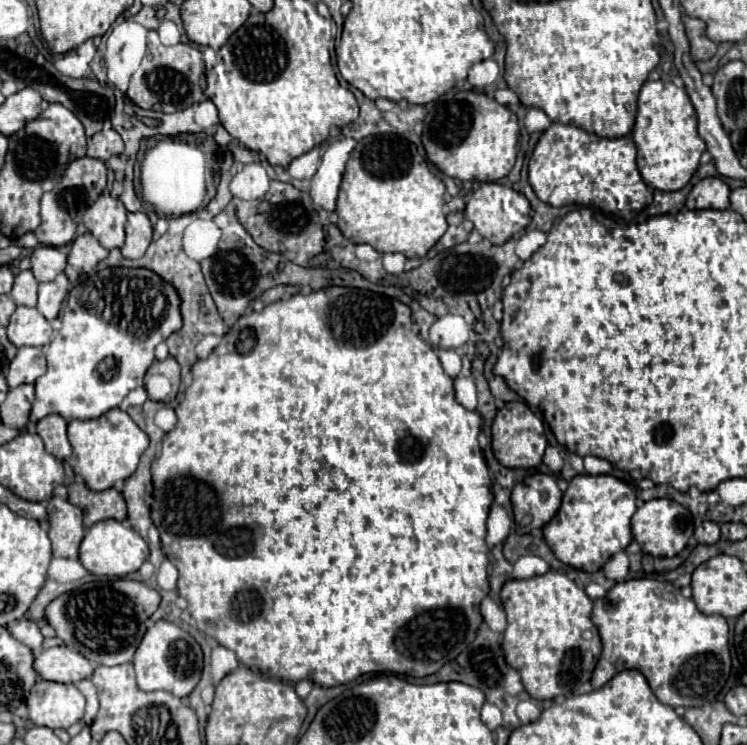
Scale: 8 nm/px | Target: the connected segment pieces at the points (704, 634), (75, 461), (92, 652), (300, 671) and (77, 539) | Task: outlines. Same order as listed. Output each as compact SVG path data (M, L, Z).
M634 578L617 582L603 598L595 600L593 624L599 628L603 652L595 666L591 686L597 690L609 682L617 672L633 668L641 670L649 686L653 684L653 694L667 706L685 706L695 708L707 702L713 702L723 690L731 674L731 656L729 656L729 626L723 616L707 616L697 610L691 598L683 598L681 590L671 582L652 578Z
M113 408L95 420L69 420L67 434L73 446L69 464L75 474L85 478L85 484L91 490L107 490L115 486L117 480L129 478L135 472L141 454L149 446L147 434L119 408Z
M95 580L61 594L47 606L47 622L67 646L95 664L115 666L131 662L145 634L145 620L159 608L159 590L135 580Z
M329 286L329 294L325 290L317 290L311 292L307 296L303 294L295 294L289 300L279 300L273 304L267 304L261 312L251 312L241 316L231 330L223 336L221 344L209 354L209 358L205 360L197 360L191 368L193 374L193 384L185 390L185 398L183 402L179 402L179 406L175 408L177 412L177 426L167 434L163 446L161 446L161 454L159 458L153 462L151 466L151 474L153 474L153 486L155 486L155 504L151 508L151 526L157 526L157 538L149 540L149 528L147 528L147 538L143 538L149 546L149 556L153 552L153 548L161 548L161 552L165 552L165 556L177 566L179 570L179 594L187 600L187 610L191 614L191 618L197 622L197 628L203 634L213 636L221 646L233 650L237 654L237 660L243 666L257 666L259 670L269 672L275 678L285 678L289 682L299 682L299 680L311 680L319 686L339 686L345 682L351 682L355 678L359 678L361 674L369 674L369 672L395 672L395 674L409 674L409 676L429 676L433 672L437 672L441 666L445 666L447 662L451 662L453 658L457 658L457 654L461 654L477 636L479 626L483 622L483 616L479 612L479 604L481 600L489 594L489 548L485 544L485 536L487 536L487 516L489 510L493 506L493 492L491 492L491 476L483 458L483 452L479 448L479 432L481 432L481 416L475 410L467 410L463 408L457 400L455 400L455 388L453 388L453 378L449 378L439 362L439 356L435 354L435 350L431 346L427 346L415 332L413 332L413 322L411 322L411 308L395 298L389 296L381 296L369 290L359 290L359 288L339 288L339 286Z
M53 496L47 504L49 514L49 538L53 544L53 556L77 558L79 544L85 536L83 512L69 500Z

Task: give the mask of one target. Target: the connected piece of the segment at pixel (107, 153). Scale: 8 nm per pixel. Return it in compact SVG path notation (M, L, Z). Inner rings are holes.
M105 126L101 132L97 132L95 136L89 138L87 156L91 156L91 158L99 158L105 162L113 154L121 154L121 152L123 152L123 140L111 126Z

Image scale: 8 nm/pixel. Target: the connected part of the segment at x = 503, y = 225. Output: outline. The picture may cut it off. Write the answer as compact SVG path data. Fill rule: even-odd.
M481 182L465 206L465 218L469 218L475 230L493 244L503 244L515 234L521 234L531 222L529 212L531 212L529 200L521 192L515 192L513 188L503 186L499 182Z

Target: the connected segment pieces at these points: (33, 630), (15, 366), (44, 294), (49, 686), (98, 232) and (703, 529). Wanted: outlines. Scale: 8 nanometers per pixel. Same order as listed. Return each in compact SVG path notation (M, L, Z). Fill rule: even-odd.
M23 618L23 620L17 620L17 622L11 622L7 626L9 634L13 634L13 638L17 638L21 644L29 646L31 650L39 652L41 650L41 644L43 644L43 634L39 632L37 624L29 618Z
M21 346L9 366L7 384L9 388L15 388L19 384L33 384L43 374L45 374L45 356L41 348Z
M63 272L55 280L39 284L39 304L37 304L39 312L47 320L57 318L67 292L69 292L69 280L67 280L67 276Z
M37 678L27 696L29 720L35 726L69 728L85 714L85 696L75 684L59 684Z
M103 192L99 200L89 206L83 216L87 230L99 240L107 250L121 248L125 242L125 206L119 198L113 198L109 192Z
M703 522L694 530L694 537L699 540L699 544L715 544L719 540L719 524L717 522Z

